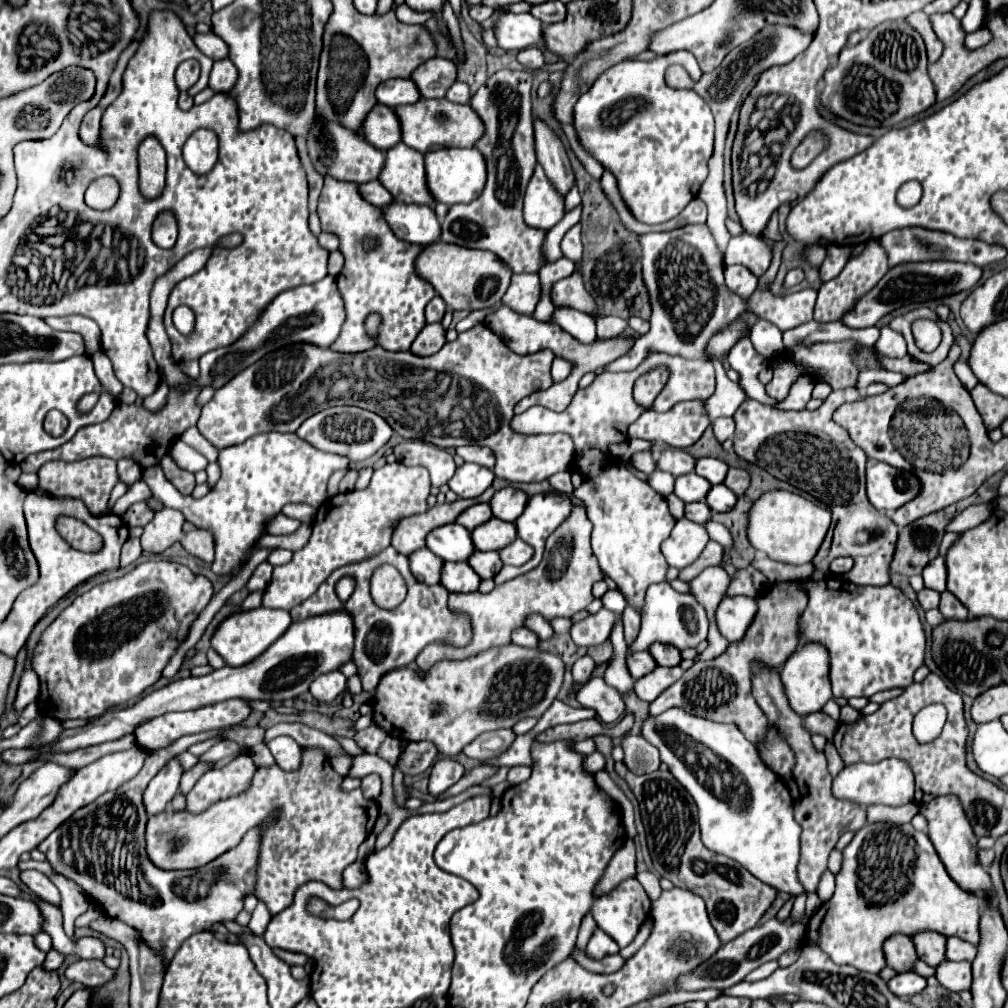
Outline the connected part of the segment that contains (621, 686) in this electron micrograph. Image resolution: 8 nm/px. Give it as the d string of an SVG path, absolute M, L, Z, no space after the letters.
M620 616L612 628L610 640L614 644L614 658L612 658L612 664L608 666L608 670L604 674L604 682L624 696L624 694L634 690L634 680L632 680L632 676L626 668L626 660L624 660L626 642L624 642L624 634L622 634L622 618Z

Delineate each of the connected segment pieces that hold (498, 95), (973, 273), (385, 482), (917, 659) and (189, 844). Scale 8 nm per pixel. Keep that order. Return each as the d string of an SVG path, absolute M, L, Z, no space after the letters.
M498 70L494 72L484 86L472 96L472 108L486 124L486 134L482 136L476 148L484 154L488 164L488 182L480 198L470 204L454 204L448 216L442 222L440 240L448 244L458 244L466 248L490 250L504 264L508 264L514 274L520 272L538 272L544 264L544 240L546 230L532 228L524 222L522 204L528 180L536 168L534 154L534 130L532 130L532 90L534 76L530 72Z
M904 264L900 268L888 270L880 284L872 292L868 292L868 296L864 296L864 300L860 300L860 304L856 304L856 308L848 316L844 316L842 322L850 328L876 326L880 318L906 304L924 304L928 300L942 300L946 296L972 290L980 278L982 270L974 264Z
M392 462L374 470L368 488L328 498L314 518L308 544L294 552L292 562L274 568L272 580L262 596L262 606L292 610L300 602L308 600L336 568L371 558L388 548L394 528L402 518L428 510L428 494L430 478L426 468L408 468L400 462Z
M830 576L822 582L810 584L810 602L800 616L800 642L822 642L830 650L830 682L836 698L866 696L888 688L906 688L914 682L914 672L924 664L926 654L926 634L914 604L906 594L892 584L872 588L856 586L842 576Z
M304 748L302 766L296 772L284 772L280 766L258 768L256 776L252 778L252 786L244 796L222 800L202 812L200 816L188 816L188 812L160 812L150 816L146 822L146 854L150 862L162 870L186 870L186 868L200 868L214 860L216 856L224 854L232 846L240 842L244 832L258 822L262 822L274 808L280 808L280 818L268 828L260 846L260 868L258 868L258 882L256 882L256 896L266 902L272 914L282 912L292 904L292 896L298 886L310 880L320 880L330 888L344 888L342 884L342 870L356 860L356 850L362 840L370 834L380 810L376 802L370 802L362 796L362 790L340 792L338 780L340 777L332 768L330 760L314 748Z

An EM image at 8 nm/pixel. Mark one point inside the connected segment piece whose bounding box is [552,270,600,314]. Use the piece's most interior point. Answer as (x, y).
(571, 290)

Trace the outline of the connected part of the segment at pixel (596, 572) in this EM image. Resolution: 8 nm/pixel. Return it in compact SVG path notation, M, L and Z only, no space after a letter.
M574 506L572 516L560 524L552 536L546 540L546 552L544 560L528 574L518 576L510 582L504 582L496 586L492 592L482 594L482 592L452 592L448 604L458 606L458 610L468 612L472 616L474 624L474 638L472 644L466 648L452 648L444 644L430 644L420 652L418 656L418 668L422 672L430 670L434 664L442 660L466 660L472 658L488 648L494 646L508 646L512 644L512 630L524 626L526 618L532 614L544 616L544 620L552 622L554 618L566 616L572 618L576 612L584 610L594 598L592 598L592 584L602 578L602 572L598 568L598 560L590 548L590 532L592 532L592 522L586 516L586 510L580 506Z

